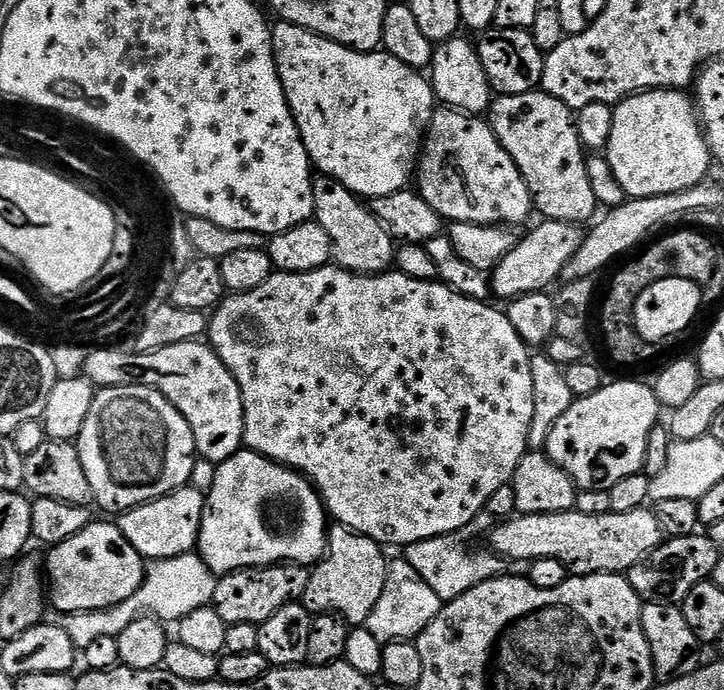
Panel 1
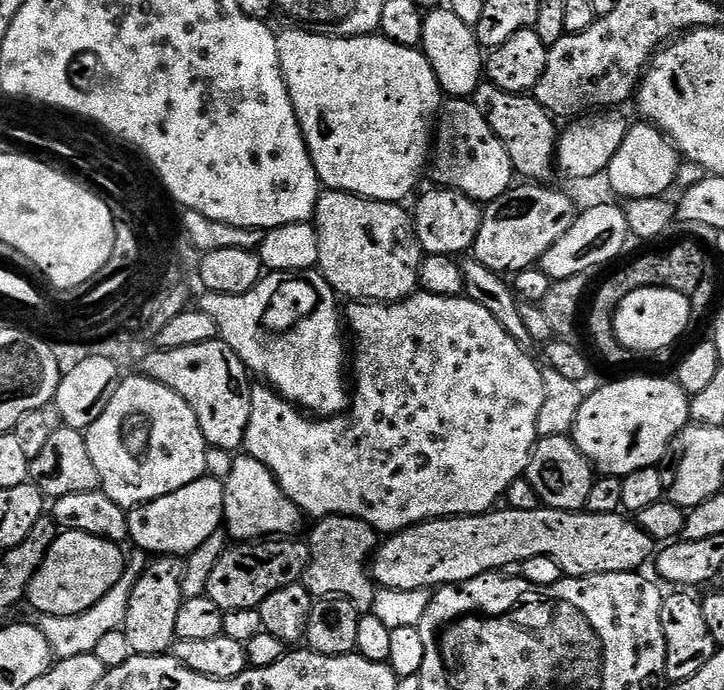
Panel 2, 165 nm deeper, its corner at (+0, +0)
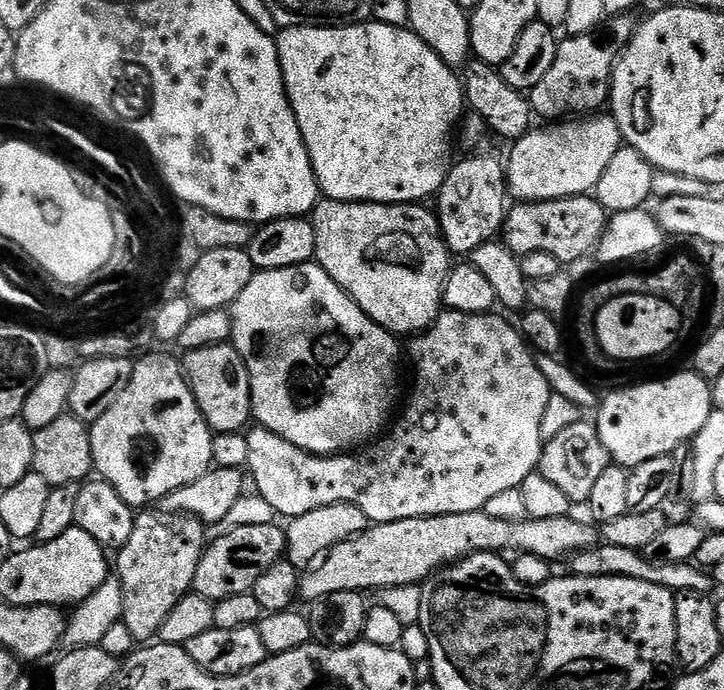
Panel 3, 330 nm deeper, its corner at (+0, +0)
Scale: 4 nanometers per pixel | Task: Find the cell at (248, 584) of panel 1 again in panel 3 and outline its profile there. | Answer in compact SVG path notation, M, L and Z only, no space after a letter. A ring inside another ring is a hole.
M272 523L243 524L230 530L230 534L211 541L204 549L202 562L198 562L198 570L194 570L192 592L213 602L250 592L254 582L258 582L258 578L262 578L262 574L274 566L274 562L286 556L287 531L281 525L279 528Z

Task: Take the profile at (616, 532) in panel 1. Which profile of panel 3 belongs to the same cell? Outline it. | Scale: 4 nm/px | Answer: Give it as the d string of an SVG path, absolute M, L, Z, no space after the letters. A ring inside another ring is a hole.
M481 510L470 514L402 518L398 522L372 524L365 532L334 545L307 569L301 575L298 596L301 601L315 602L342 590L367 593L368 588L379 590L390 586L423 585L433 572L465 560L476 552L504 554L507 548L516 548L519 553L529 552L556 562L559 556L571 557L572 553L583 552L597 543L598 532L591 523L583 524L572 519L571 515L566 515L562 518L503 521L502 518L488 517Z

